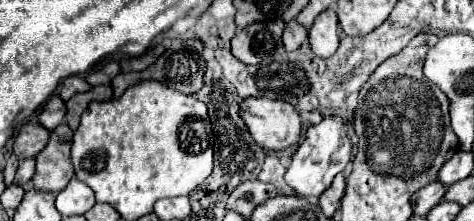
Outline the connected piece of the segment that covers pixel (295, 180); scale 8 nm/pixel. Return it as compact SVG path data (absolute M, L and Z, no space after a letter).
M336 116L324 118L320 124L310 126L306 132L306 140L298 146L292 156L292 164L286 170L286 184L296 190L298 196L320 196L334 180L338 172L344 170L352 154L352 142L344 134L342 120Z

